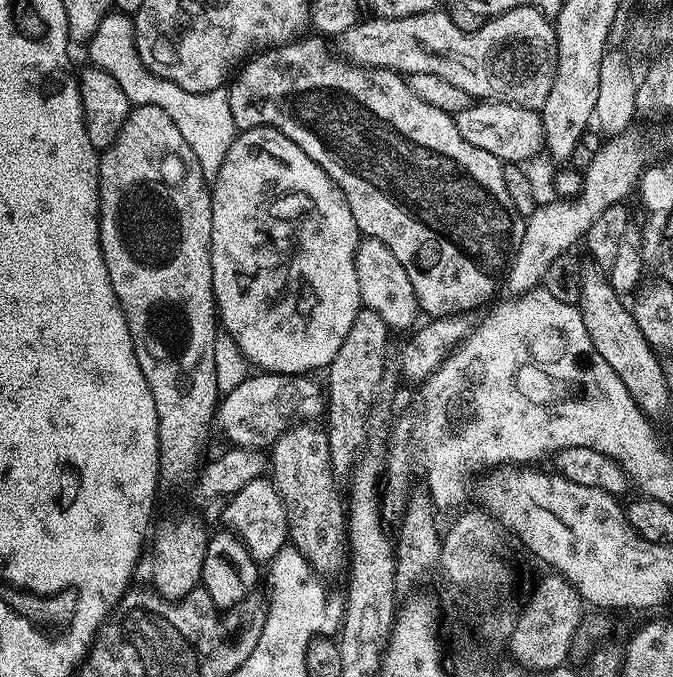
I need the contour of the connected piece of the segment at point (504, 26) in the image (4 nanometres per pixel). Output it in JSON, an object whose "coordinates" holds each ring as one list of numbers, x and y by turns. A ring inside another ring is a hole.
{"coordinates":[[515,8,500,16,485,19,481,28,467,32,466,29,459,28,446,13,447,11,437,10,406,18,361,19,342,35,335,37,334,44,347,63,359,68,385,68,405,77,414,74,438,74,438,78,446,78,450,86,456,86,467,96,480,102,513,104,533,110,544,107,546,94,550,94,550,86,554,86,558,66,556,29,549,17,542,15,537,8]]}

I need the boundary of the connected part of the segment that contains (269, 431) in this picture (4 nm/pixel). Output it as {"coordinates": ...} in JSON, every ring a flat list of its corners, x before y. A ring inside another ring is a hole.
{"coordinates":[[249,374,240,386,219,397,214,415,214,428,221,432,234,448,264,450,297,418,316,418,325,411,326,396,307,375,277,376]]}

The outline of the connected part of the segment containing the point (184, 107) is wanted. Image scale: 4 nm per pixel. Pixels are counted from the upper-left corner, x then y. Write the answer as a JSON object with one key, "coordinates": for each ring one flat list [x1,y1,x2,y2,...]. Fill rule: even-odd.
{"coordinates":[[130,62,130,78,114,78,118,86,122,86,122,94,126,94,129,105,132,106,159,106,161,110,166,110,170,118,174,118,174,126,178,126,182,138,190,145,190,150,194,150,194,158,198,158,198,166,202,166,202,174,205,181,215,182,222,170,222,164,226,162,226,154,230,146,236,141,238,129,234,122,234,114,230,114,230,102,228,101,227,87,216,88,213,92,187,92,182,90,174,82,155,76,144,64]]}

